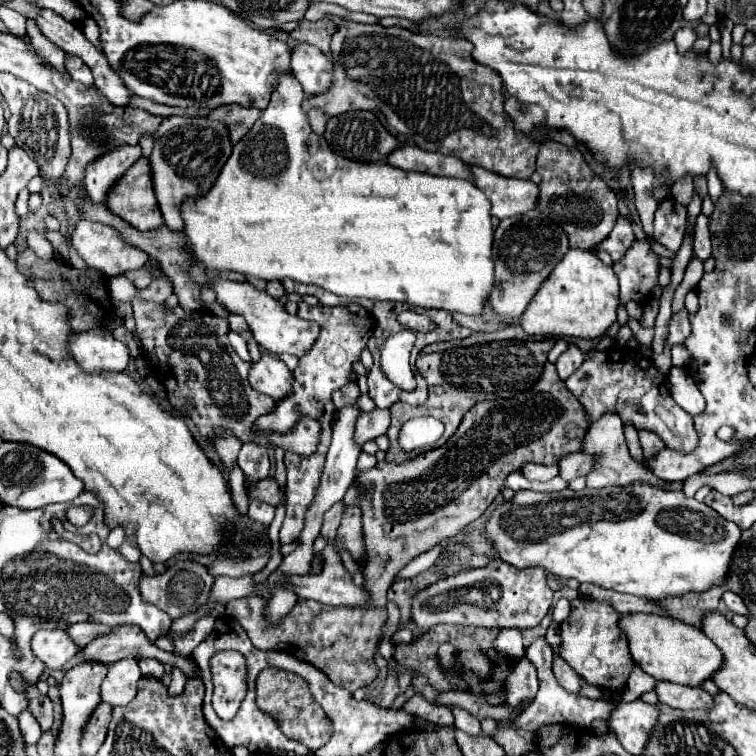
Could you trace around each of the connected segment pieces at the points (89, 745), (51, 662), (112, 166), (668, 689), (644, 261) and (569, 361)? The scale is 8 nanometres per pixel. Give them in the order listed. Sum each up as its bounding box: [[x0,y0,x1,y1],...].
[[80,703,112,755],[32,629,78,669],[86,145,140,203],[656,681,712,709],[614,241,658,305],[556,343,584,379]]

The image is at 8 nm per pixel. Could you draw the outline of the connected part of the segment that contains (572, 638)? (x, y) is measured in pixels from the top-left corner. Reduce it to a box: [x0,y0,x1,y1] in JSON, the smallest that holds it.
[558,599,632,691]

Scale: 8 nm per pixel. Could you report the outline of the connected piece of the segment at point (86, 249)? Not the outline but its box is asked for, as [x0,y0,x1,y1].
[70,219,148,277]

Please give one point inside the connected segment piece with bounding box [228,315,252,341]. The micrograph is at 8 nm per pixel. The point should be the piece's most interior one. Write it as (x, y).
(236, 322)

